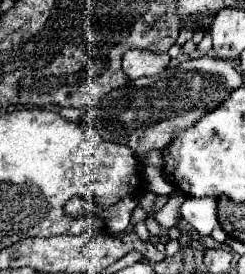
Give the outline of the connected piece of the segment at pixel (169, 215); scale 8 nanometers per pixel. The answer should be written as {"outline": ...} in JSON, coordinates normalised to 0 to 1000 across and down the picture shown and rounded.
{"outline":[[[706,697],[706,704],[690,712],[690,734],[641,770],[633,807],[641,807],[665,836],[714,828],[714,814],[722,814],[722,799],[731,799],[731,763],[739,763],[747,734],[755,734],[755,712],[739,712],[731,697]]]}

